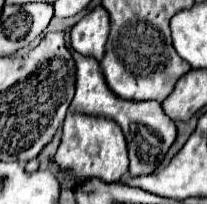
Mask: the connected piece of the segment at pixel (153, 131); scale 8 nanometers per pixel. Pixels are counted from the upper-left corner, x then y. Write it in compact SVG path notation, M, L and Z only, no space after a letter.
M73 52L75 62L77 62L77 92L71 102L71 112L83 112L83 114L93 114L93 116L107 116L115 120L129 146L129 176L143 176L143 174L153 174L155 168L161 164L165 158L169 146L175 142L177 136L177 126L165 116L163 108L159 102L125 102L111 94L107 90L103 74L99 70L99 62L95 58L85 58L77 52Z

